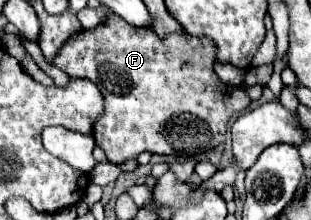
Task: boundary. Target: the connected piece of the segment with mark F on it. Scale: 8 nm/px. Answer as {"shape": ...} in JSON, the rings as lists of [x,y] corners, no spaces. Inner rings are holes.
{"shape":[[[108,16],[100,26],[92,30],[80,30],[78,34],[70,36],[68,42],[58,50],[58,54],[48,62],[56,64],[70,78],[88,78],[100,88],[104,96],[104,114],[96,120],[92,136],[96,140],[96,146],[102,148],[106,158],[114,164],[136,158],[144,150],[168,156],[196,156],[222,144],[226,140],[228,120],[244,112],[252,102],[246,94],[246,88],[266,84],[272,76],[272,64],[264,64],[246,72],[244,86],[224,84],[214,72],[214,40],[190,36],[186,32],[156,38],[152,32],[138,32],[138,28],[126,24],[118,16]]]}

